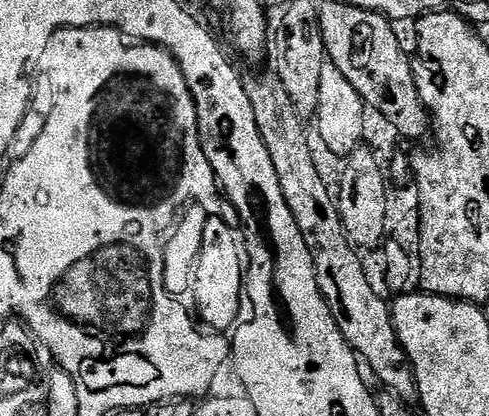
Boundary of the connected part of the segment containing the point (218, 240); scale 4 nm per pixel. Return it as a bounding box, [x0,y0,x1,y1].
[191,216,243,332]

